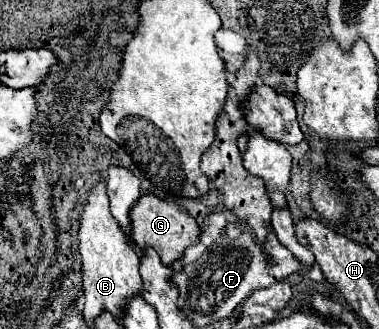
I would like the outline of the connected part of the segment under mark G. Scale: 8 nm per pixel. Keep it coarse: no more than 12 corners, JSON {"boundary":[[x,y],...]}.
{"boundary":[[142,195],[130,209],[130,235],[166,265],[198,243],[186,209]]}

